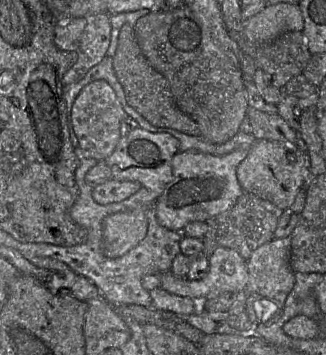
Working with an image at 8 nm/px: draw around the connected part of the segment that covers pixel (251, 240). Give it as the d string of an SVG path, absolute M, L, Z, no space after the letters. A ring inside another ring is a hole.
M243 192L228 210L206 221L208 232L202 239L203 250L190 258L186 279L204 278L208 272L209 258L218 247L235 250L247 261L256 248L274 239L274 232L282 212L282 209L270 201L252 193Z

